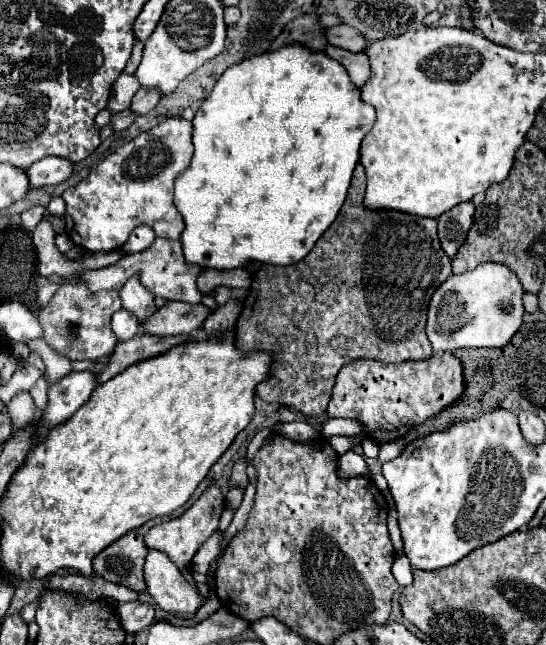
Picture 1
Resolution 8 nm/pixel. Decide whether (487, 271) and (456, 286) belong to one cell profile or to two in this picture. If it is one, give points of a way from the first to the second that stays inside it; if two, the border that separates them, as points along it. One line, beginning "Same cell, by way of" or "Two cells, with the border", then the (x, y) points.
Same cell, by way of (471, 283)

